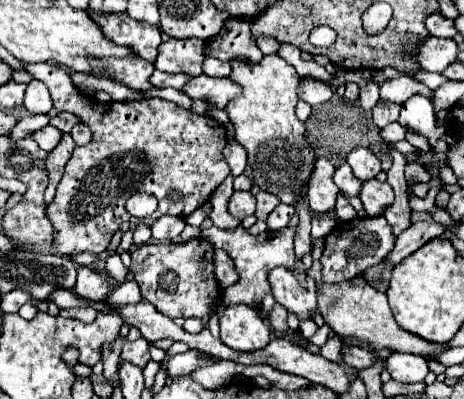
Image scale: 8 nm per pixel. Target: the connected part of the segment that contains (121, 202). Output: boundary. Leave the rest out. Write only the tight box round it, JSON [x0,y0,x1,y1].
[21,63,231,257]

